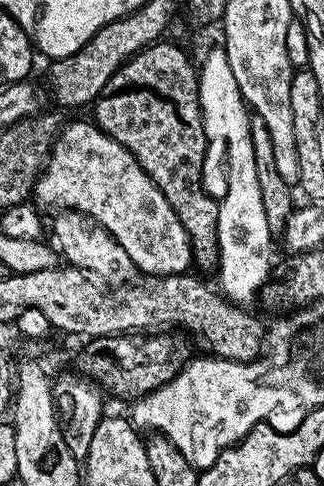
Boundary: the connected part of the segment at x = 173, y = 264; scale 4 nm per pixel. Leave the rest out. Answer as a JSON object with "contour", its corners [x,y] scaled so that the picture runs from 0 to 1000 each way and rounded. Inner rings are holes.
{"contour":[[[290,251],[219,253],[210,261],[204,255],[170,280],[157,315],[145,321],[142,337],[108,372],[102,405],[139,426],[164,426],[170,434],[244,434],[284,457],[324,469],[386,512],[386,521],[398,523],[438,564],[481,572],[562,566],[593,547],[590,492],[577,486],[571,463],[559,463],[559,455],[534,436],[519,409],[448,356],[448,348],[435,348],[420,327]]]}

